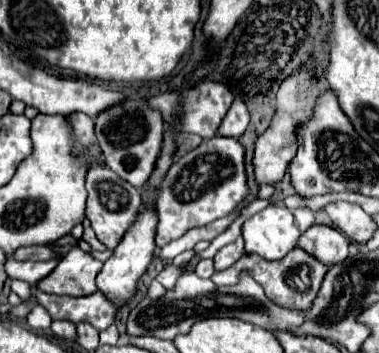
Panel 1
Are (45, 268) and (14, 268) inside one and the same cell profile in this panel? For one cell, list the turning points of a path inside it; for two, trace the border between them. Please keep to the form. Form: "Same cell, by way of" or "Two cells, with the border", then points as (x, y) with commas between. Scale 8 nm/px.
Same cell, by way of (35, 273)

